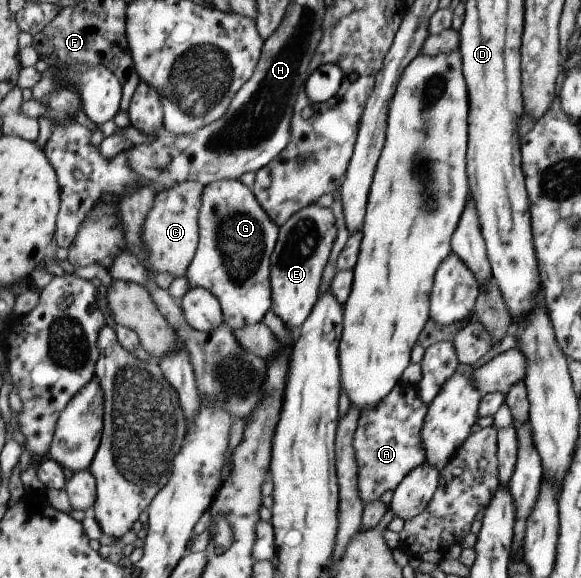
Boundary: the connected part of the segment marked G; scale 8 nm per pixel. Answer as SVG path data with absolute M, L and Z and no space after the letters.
M216 180L204 185L197 226L199 236L195 254L184 275L189 287L203 287L216 297L221 307L223 325L230 331L260 322L271 307L269 257L279 227L267 216L267 213L264 213L251 188L246 187L240 180Z

